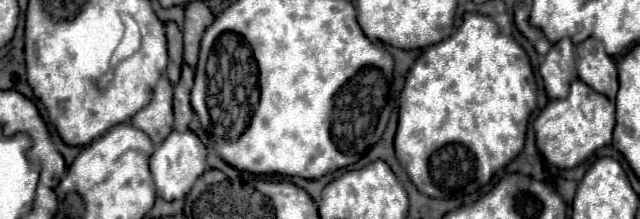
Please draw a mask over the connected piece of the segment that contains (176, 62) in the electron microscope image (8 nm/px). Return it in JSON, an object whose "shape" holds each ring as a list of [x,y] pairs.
{"shape":[[[166,23],[166,37],[168,37],[168,69],[166,75],[172,85],[180,79],[182,69],[182,31],[176,27],[176,23]]]}

